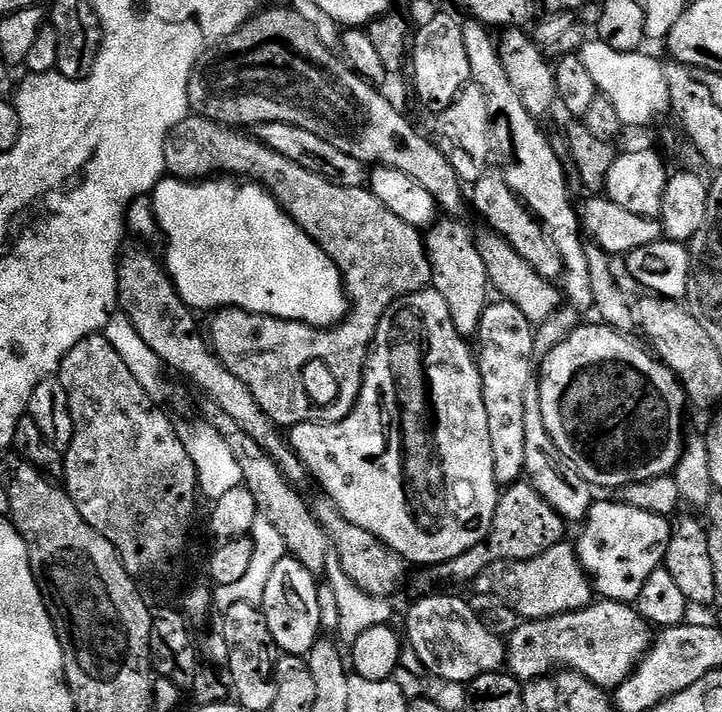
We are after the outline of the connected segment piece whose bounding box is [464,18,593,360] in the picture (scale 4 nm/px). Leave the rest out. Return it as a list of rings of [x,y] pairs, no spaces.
[[[475,18],[469,19],[469,21],[464,24],[466,58],[470,58],[470,70],[472,71],[471,83],[475,87],[480,88],[482,94],[486,94],[486,102],[492,115],[492,150],[495,159],[497,161],[500,159],[498,164],[504,173],[507,184],[528,205],[533,215],[544,225],[545,232],[550,237],[552,244],[555,245],[559,256],[563,260],[564,271],[560,279],[560,289],[567,303],[561,305],[560,309],[546,322],[539,325],[536,331],[534,352],[538,360],[543,360],[548,356],[554,346],[560,345],[573,329],[579,327],[582,320],[580,314],[586,310],[591,311],[593,309],[593,290],[590,285],[589,263],[586,259],[584,248],[585,241],[583,235],[581,234],[582,238],[579,235],[579,232],[582,232],[582,218],[577,205],[575,208],[572,202],[564,164],[560,161],[560,156],[556,153],[555,146],[548,141],[547,134],[540,129],[541,121],[537,117],[532,116],[530,110],[526,110],[526,106],[522,104],[522,98],[518,96],[518,90],[514,90],[514,86],[510,82],[510,77],[506,74],[506,66],[502,64],[502,58],[500,57],[500,45],[497,37],[494,35],[493,29],[489,25],[480,23]]]

